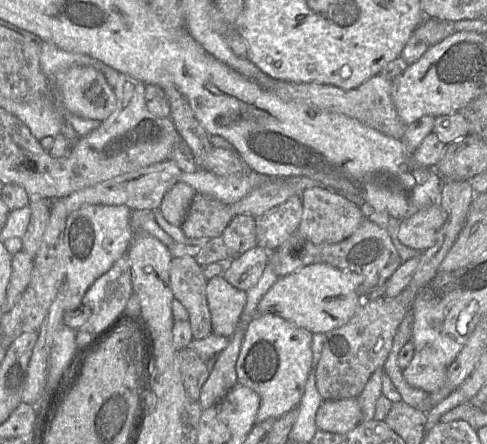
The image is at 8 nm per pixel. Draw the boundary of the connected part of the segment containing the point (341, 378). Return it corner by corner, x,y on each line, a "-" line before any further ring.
401,293
394,298
363,300
346,324
325,333
316,369
316,386
323,400
357,398
361,394
373,372
384,366
398,327
408,313

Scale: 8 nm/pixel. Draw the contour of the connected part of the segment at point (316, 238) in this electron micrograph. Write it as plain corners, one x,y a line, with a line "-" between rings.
310,187
301,193
303,214
298,232
314,244
339,243
350,237
364,219
361,208
325,187

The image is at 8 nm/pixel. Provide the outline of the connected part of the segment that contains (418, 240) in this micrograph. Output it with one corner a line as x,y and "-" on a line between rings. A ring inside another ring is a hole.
439,203
425,207
399,222
398,239
405,246
423,252
434,246
445,220
446,213

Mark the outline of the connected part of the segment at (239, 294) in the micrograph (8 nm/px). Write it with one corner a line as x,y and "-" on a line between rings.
222,275
207,282
207,302
212,332
231,338
247,301
247,292
228,283

